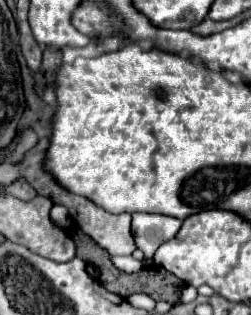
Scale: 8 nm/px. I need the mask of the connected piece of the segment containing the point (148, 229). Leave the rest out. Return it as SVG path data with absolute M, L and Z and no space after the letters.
M132 213L132 233L136 247L144 253L144 257L152 257L156 249L172 239L182 221L168 215L152 215L152 213Z

